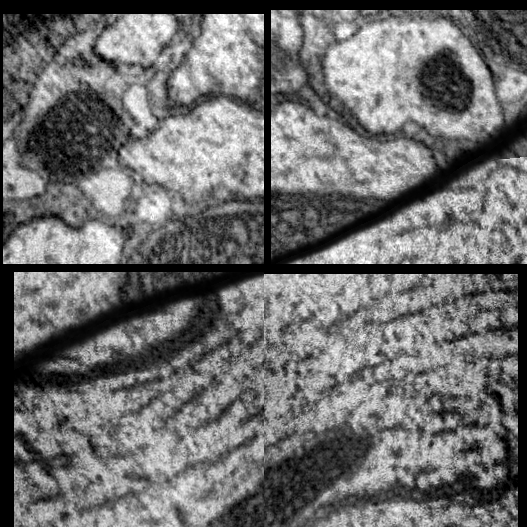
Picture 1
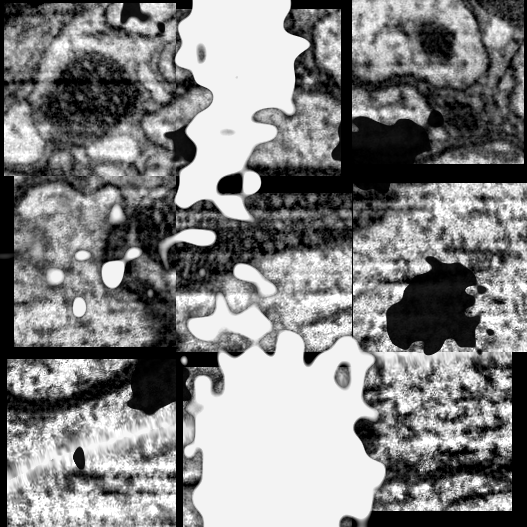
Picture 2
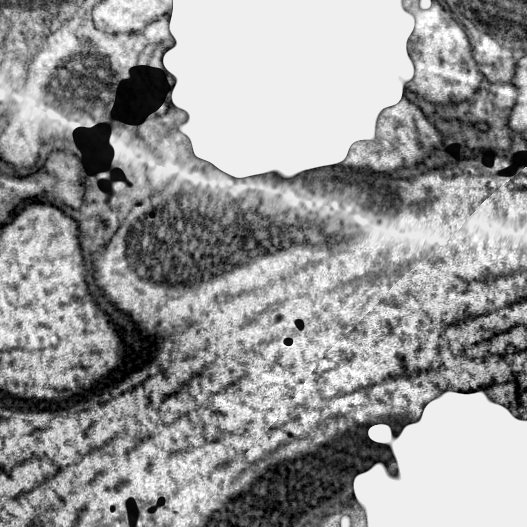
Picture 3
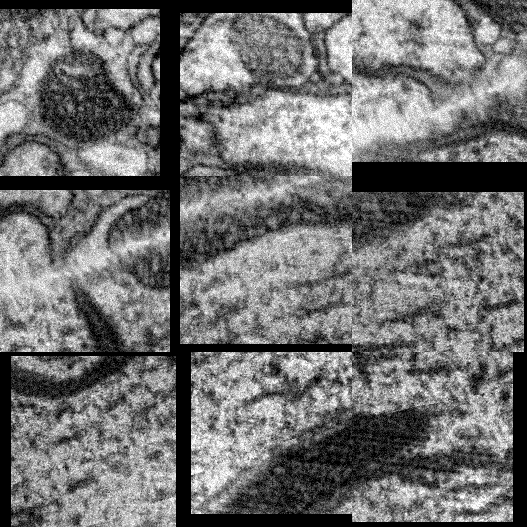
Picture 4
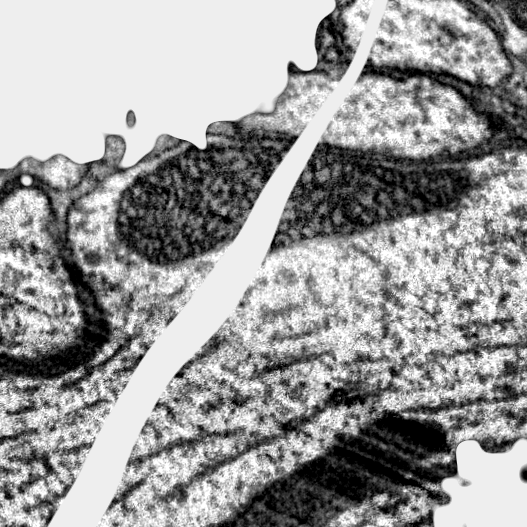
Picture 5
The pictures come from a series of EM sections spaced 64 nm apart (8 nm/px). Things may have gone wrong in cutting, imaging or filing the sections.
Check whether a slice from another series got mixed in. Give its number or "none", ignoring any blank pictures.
none

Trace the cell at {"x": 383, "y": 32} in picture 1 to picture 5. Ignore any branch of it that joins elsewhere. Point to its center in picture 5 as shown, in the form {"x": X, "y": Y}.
{"x": 422, "y": 32}

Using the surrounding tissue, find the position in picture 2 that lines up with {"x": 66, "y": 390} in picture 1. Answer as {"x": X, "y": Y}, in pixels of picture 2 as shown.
{"x": 49, "y": 421}

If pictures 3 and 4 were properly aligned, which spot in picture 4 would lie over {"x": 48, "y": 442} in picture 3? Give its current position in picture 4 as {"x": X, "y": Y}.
{"x": 56, "y": 432}

